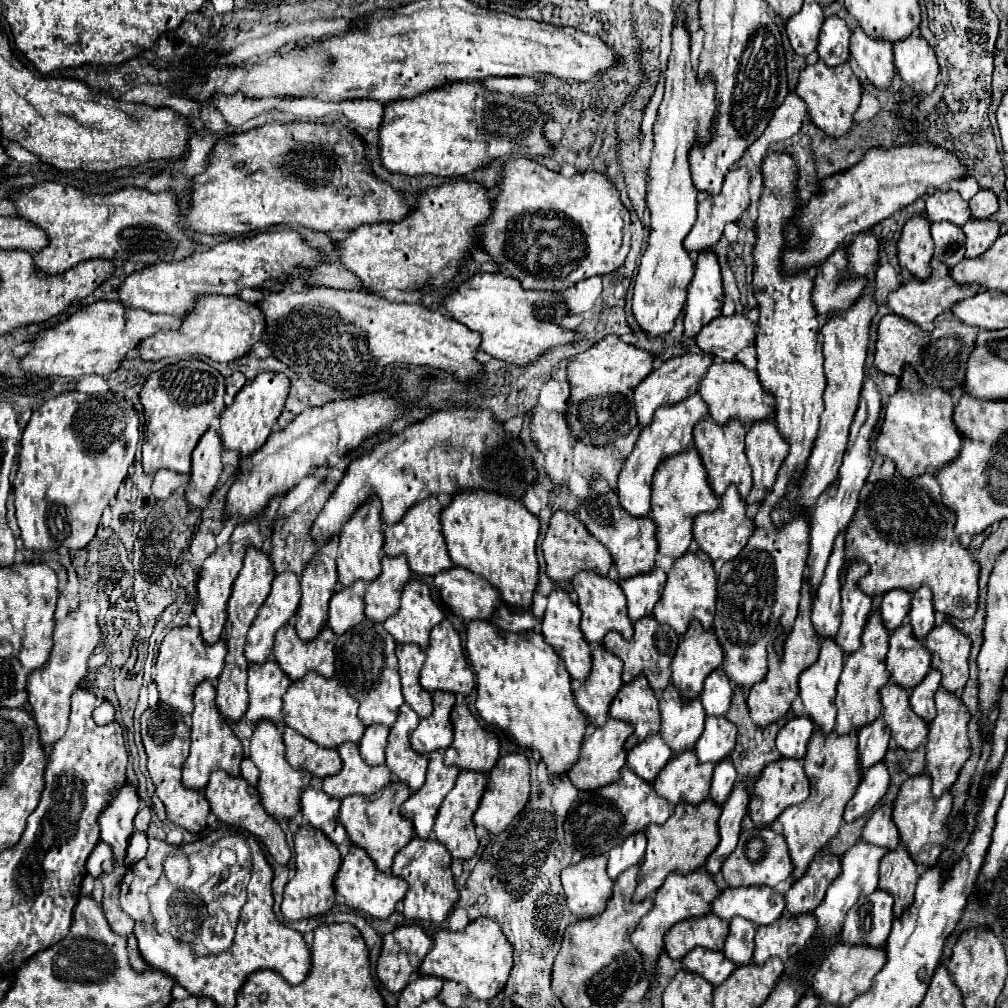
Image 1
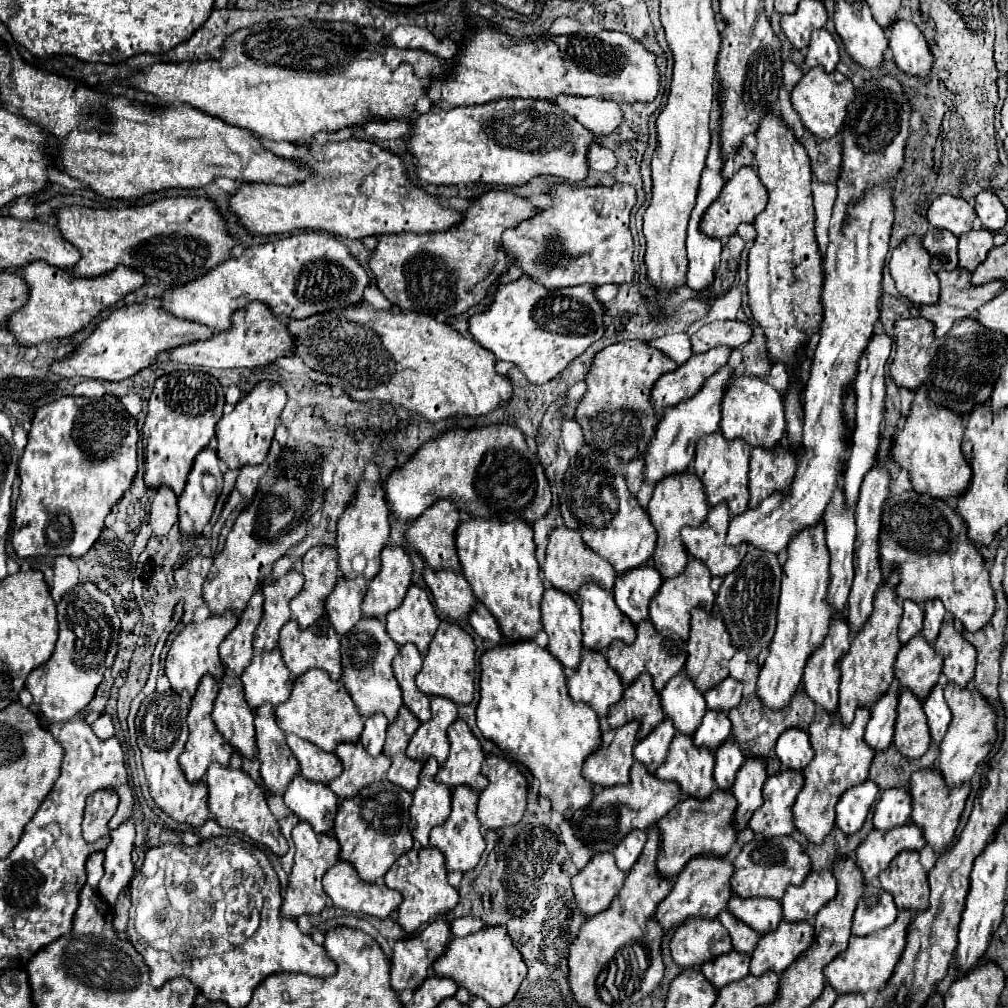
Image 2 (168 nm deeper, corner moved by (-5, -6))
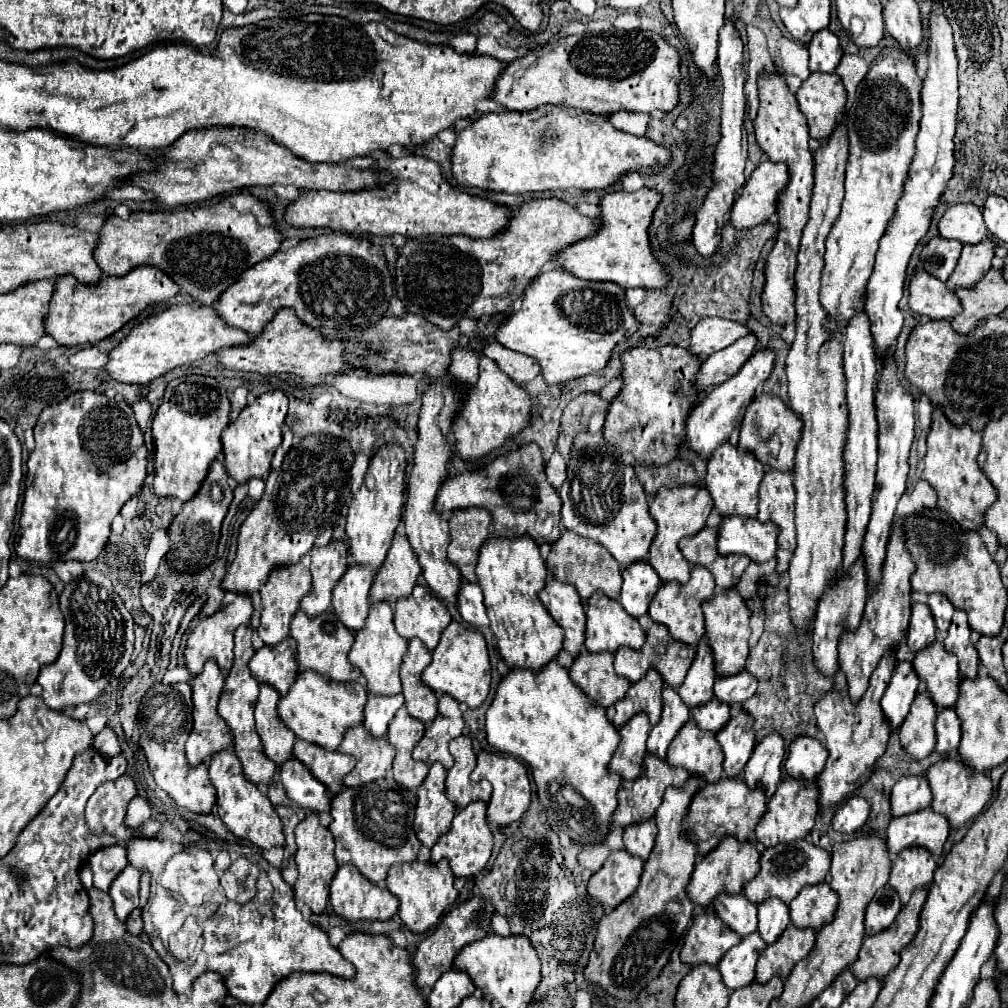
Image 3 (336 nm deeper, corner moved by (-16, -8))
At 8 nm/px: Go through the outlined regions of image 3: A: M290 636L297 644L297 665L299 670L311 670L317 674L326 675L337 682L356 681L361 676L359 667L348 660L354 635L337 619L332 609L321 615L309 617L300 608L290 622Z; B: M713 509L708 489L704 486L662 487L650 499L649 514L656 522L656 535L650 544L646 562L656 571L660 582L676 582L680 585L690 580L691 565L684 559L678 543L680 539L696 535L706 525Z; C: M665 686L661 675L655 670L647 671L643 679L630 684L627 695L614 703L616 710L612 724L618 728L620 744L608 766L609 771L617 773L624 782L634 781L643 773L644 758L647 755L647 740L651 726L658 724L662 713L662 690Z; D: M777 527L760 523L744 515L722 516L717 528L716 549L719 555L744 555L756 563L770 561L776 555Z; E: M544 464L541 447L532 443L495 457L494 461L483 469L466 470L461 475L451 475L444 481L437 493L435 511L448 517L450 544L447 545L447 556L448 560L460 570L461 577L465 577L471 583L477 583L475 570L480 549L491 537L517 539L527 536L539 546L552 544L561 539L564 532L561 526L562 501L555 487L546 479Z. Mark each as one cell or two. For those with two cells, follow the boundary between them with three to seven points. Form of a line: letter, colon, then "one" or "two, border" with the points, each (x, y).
A: one
B: one
C: two, border (651, 725), (648, 722), (647, 715), (640, 711), (618, 728)
D: one
E: two, border (448, 517), (459, 509), (478, 506), (485, 508), (491, 515), (492, 536)

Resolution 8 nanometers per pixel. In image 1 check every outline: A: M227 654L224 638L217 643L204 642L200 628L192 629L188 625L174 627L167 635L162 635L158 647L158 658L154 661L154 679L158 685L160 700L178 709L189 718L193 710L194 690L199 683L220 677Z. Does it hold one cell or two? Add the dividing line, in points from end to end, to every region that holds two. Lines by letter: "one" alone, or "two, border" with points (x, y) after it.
A: one

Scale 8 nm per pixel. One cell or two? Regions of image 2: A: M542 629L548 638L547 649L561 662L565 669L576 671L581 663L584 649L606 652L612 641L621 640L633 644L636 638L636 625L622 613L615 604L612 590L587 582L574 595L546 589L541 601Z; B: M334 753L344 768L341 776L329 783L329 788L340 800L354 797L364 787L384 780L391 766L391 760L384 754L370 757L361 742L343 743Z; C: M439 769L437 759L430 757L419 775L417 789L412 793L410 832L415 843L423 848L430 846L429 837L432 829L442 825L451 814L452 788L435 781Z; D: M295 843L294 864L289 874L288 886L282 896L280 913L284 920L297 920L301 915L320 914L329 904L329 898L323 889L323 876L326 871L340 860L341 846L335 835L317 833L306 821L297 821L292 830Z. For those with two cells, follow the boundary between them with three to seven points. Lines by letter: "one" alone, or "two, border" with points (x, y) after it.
A: two, border (576, 598), (581, 618), (580, 643), (584, 648)
B: one
C: one
D: one

